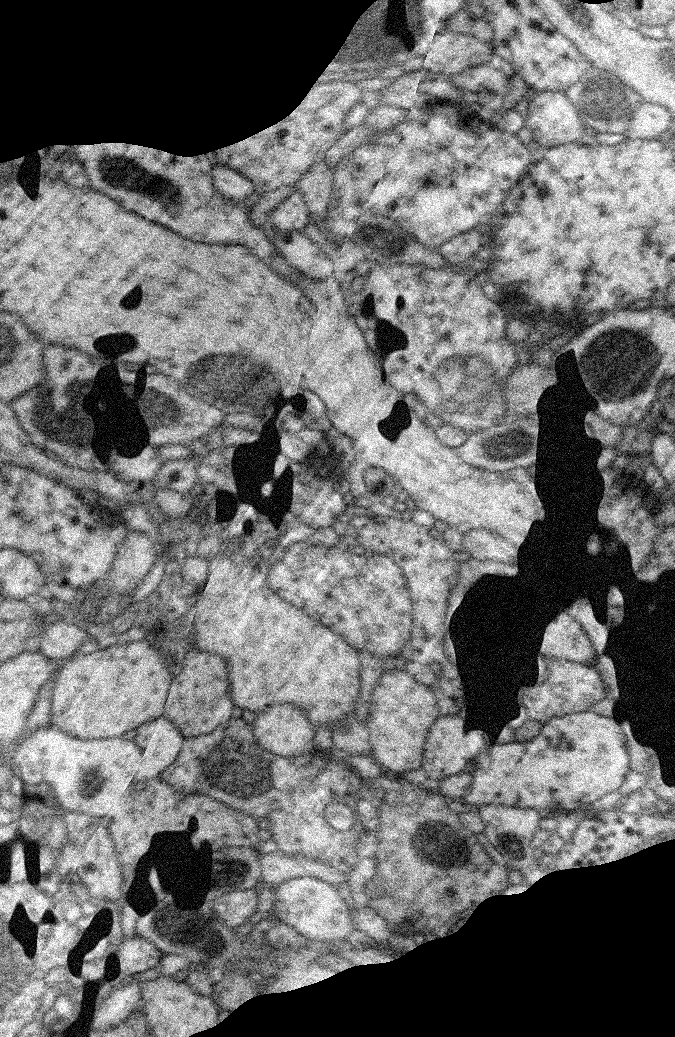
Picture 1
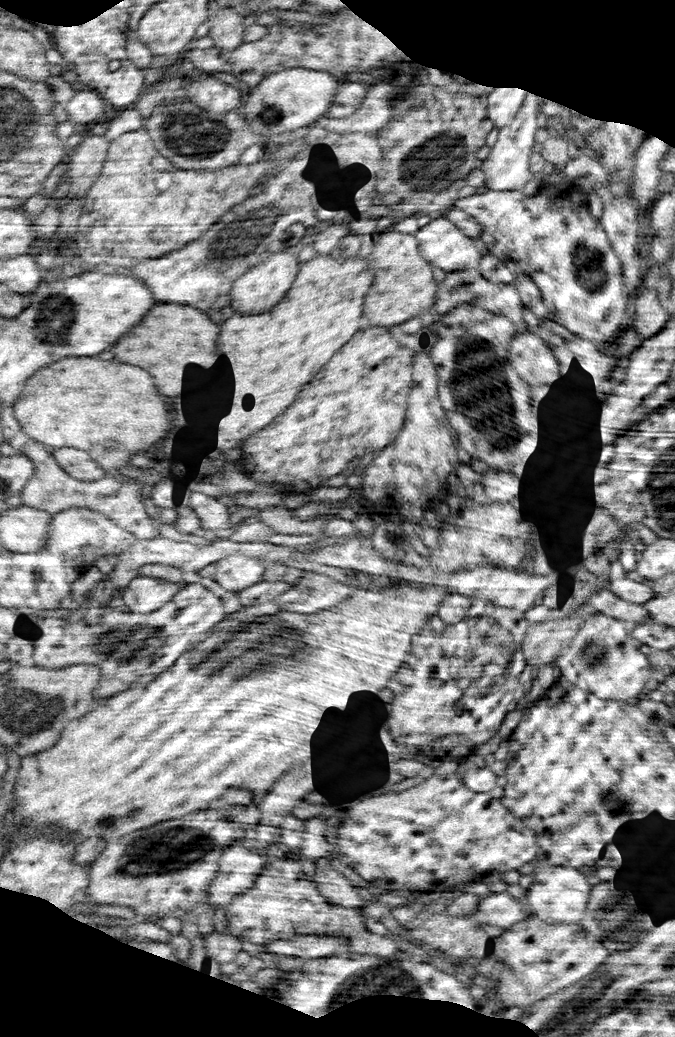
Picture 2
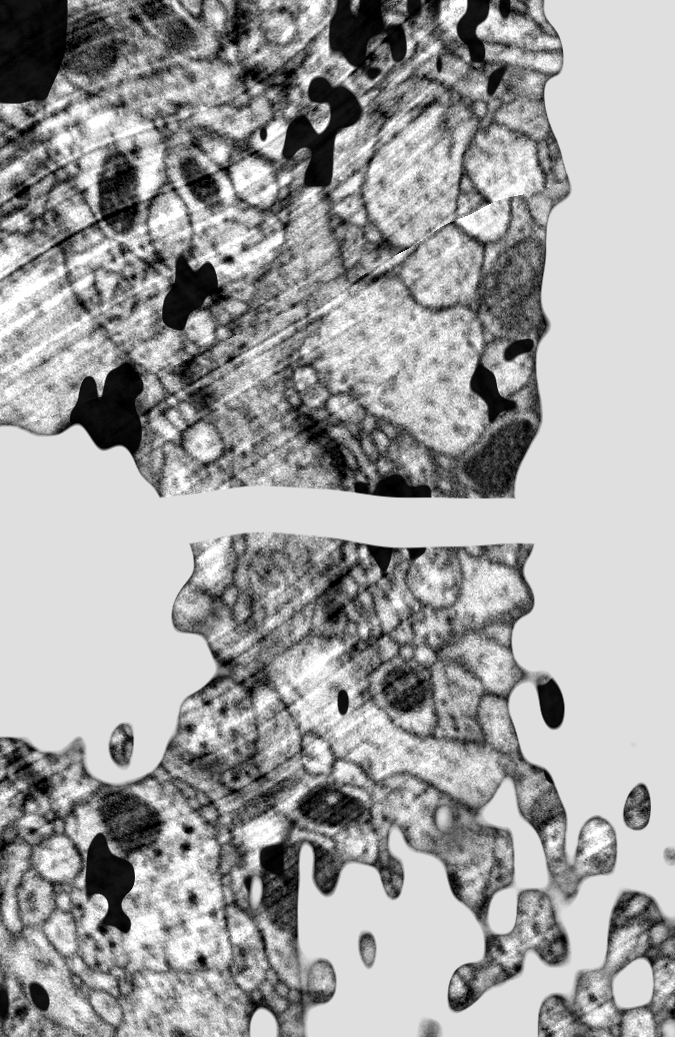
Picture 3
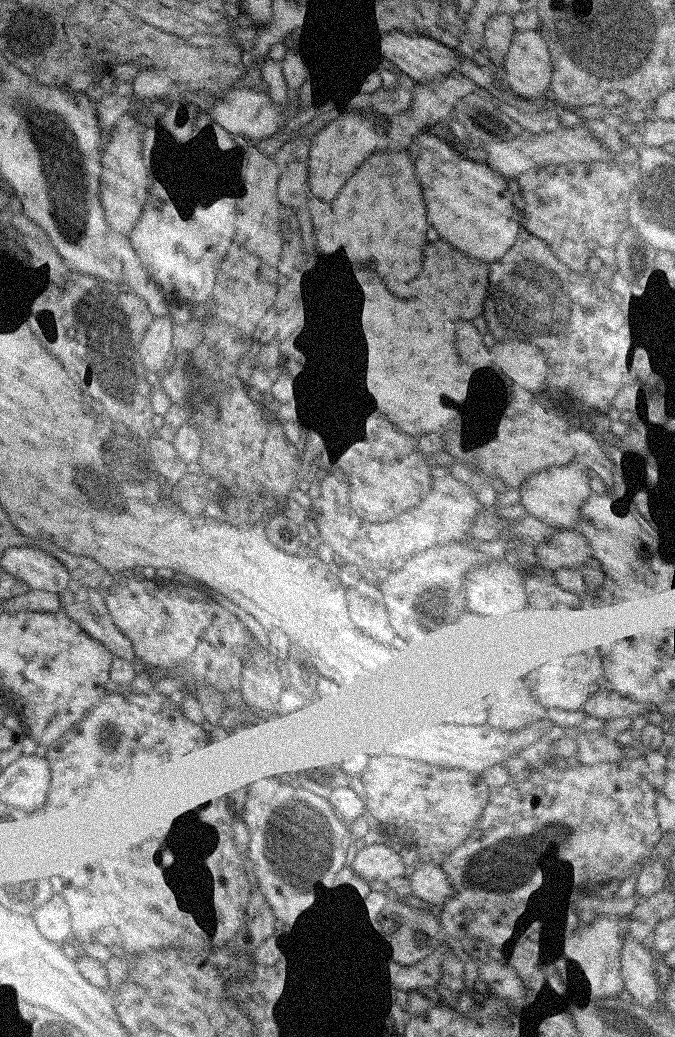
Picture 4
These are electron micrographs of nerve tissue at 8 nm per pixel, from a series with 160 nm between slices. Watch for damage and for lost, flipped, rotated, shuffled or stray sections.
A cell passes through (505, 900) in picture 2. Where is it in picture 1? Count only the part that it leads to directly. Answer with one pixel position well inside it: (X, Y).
(490, 77)

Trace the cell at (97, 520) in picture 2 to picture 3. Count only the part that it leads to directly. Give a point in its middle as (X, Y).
(233, 243)

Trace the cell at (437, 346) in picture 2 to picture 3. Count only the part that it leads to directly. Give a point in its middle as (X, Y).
(456, 693)

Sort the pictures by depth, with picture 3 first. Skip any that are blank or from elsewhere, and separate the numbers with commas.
3, 4, 1, 2

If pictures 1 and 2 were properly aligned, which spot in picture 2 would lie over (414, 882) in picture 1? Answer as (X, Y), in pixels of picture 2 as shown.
(410, 122)

